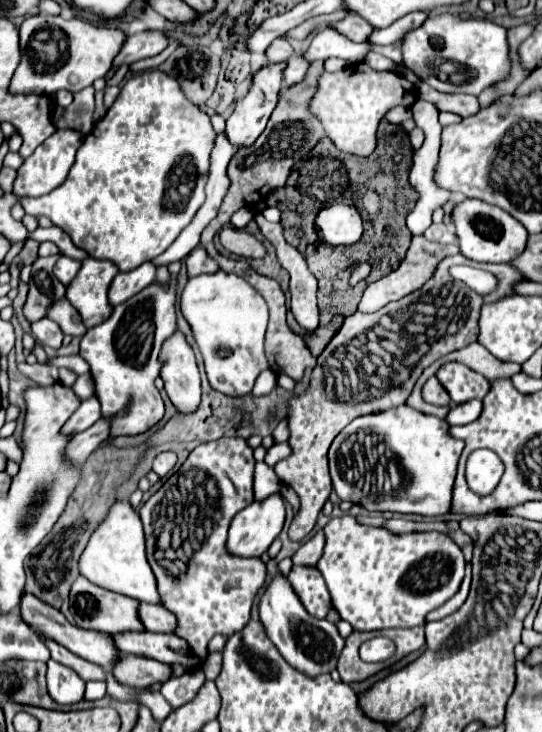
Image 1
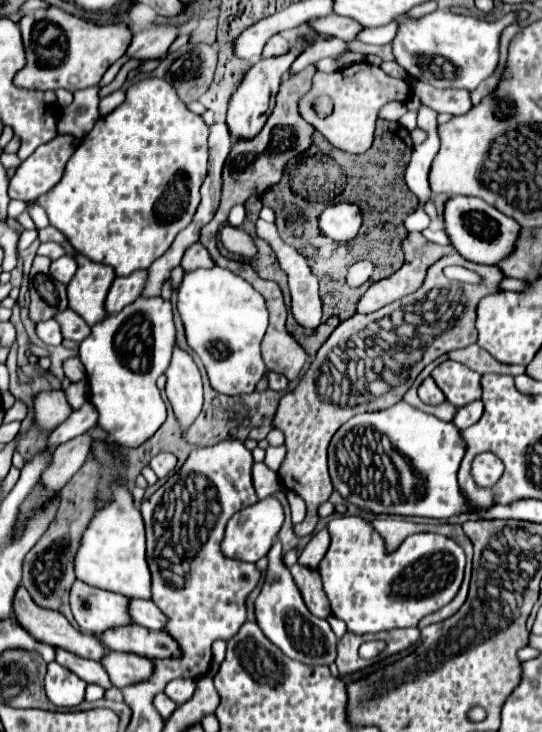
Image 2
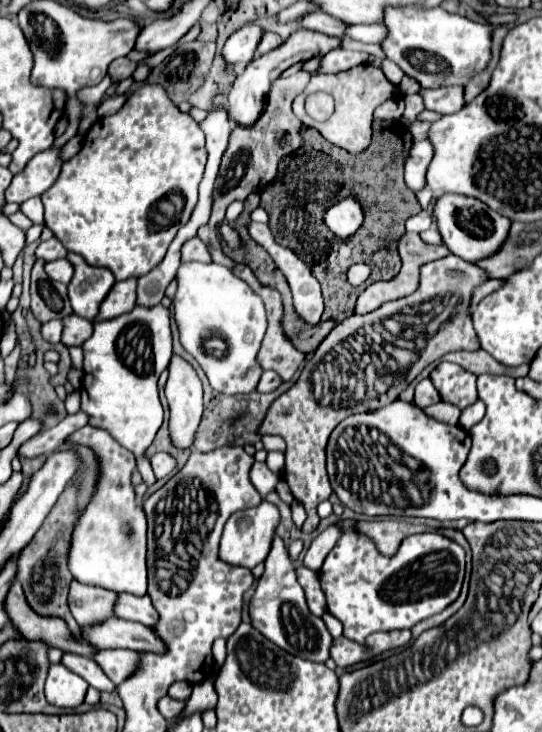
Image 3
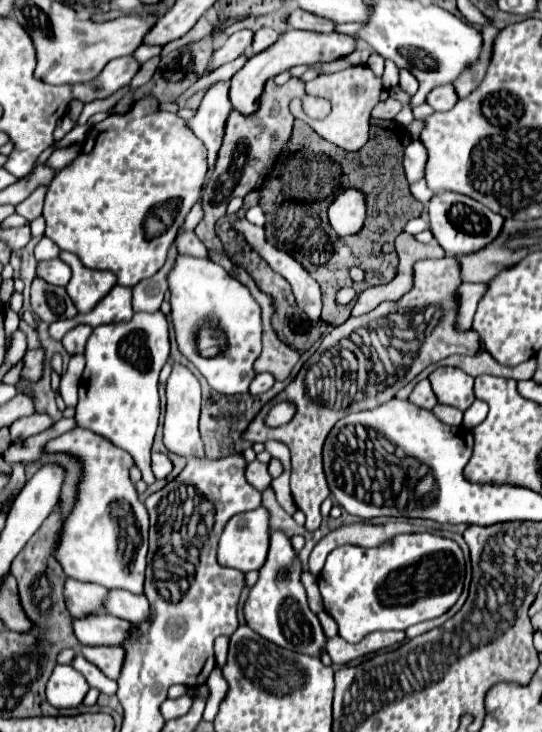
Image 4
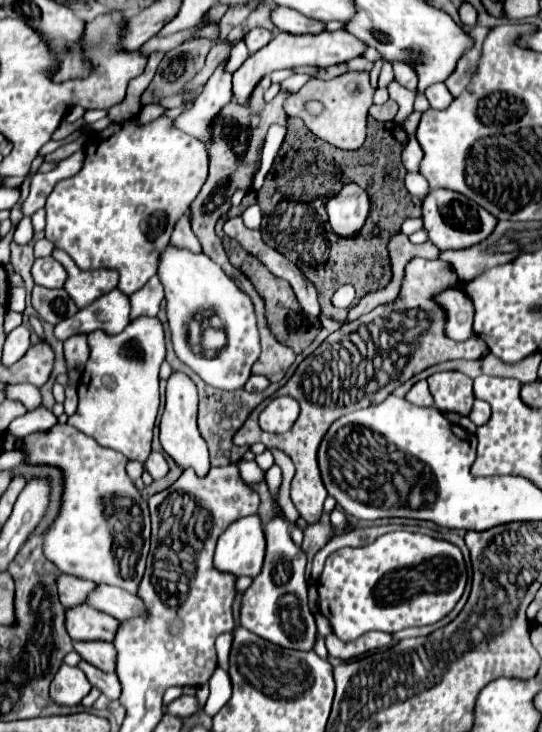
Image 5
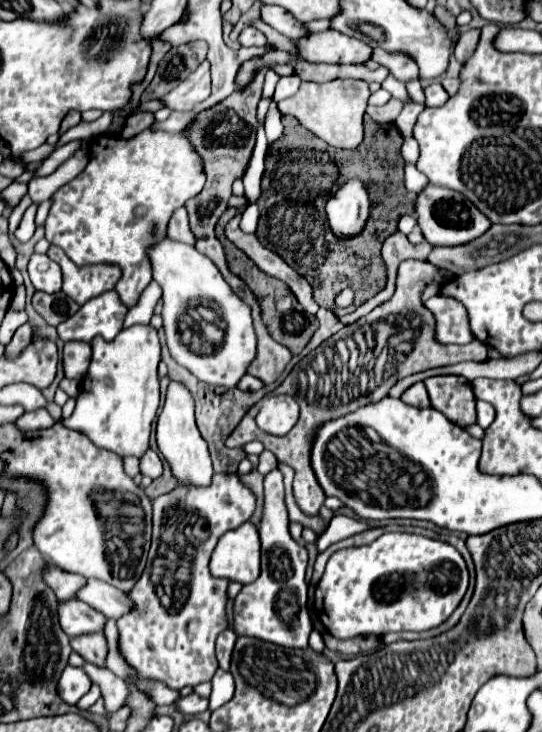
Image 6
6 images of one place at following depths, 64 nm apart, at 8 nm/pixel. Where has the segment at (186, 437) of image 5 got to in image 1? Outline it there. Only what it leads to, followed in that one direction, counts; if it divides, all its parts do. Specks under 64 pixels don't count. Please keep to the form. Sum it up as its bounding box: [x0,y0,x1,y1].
[160,330,200,412]

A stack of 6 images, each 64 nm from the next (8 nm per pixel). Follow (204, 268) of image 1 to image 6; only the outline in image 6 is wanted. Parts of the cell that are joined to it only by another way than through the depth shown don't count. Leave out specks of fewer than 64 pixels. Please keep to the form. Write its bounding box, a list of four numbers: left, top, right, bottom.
[168,208,196,244]

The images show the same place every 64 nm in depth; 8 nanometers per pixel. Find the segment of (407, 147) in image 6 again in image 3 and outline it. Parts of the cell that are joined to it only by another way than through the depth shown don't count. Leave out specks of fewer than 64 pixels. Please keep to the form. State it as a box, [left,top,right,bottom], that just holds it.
[406,140,434,192]

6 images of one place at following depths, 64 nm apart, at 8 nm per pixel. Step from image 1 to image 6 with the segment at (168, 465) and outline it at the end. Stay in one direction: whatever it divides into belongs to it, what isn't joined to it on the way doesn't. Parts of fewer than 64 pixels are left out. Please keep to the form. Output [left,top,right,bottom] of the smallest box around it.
[140,450,164,480]

